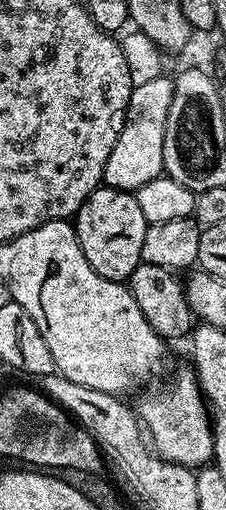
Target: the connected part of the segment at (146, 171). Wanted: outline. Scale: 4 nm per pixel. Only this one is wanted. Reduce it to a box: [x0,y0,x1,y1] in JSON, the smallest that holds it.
[103,73,173,193]

